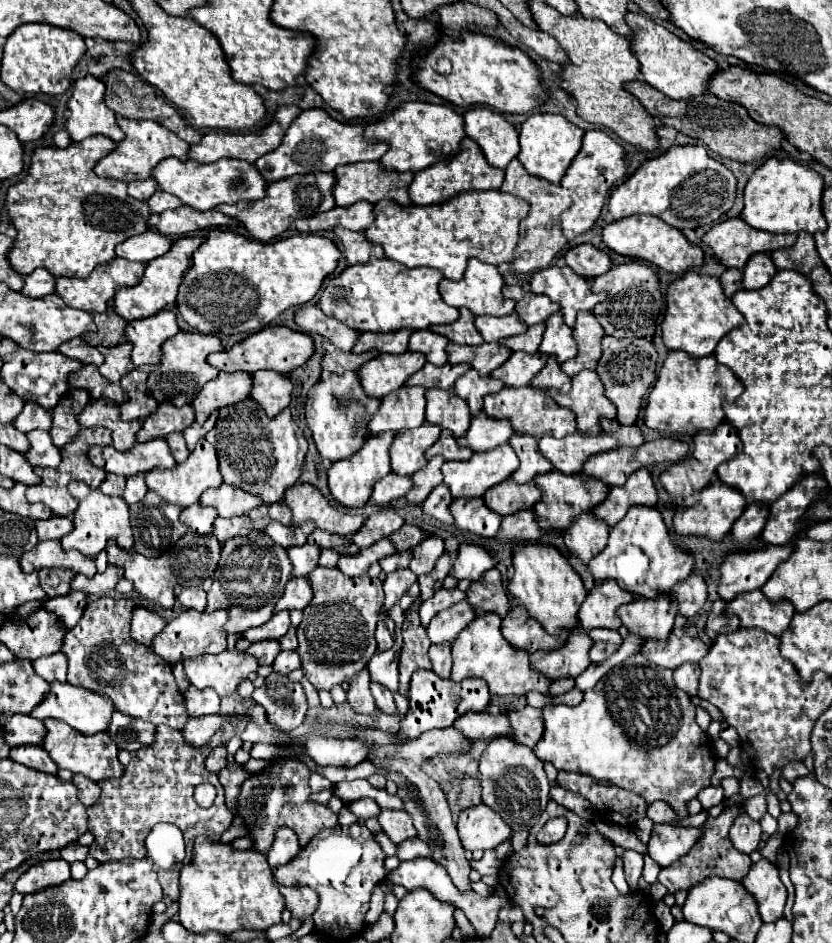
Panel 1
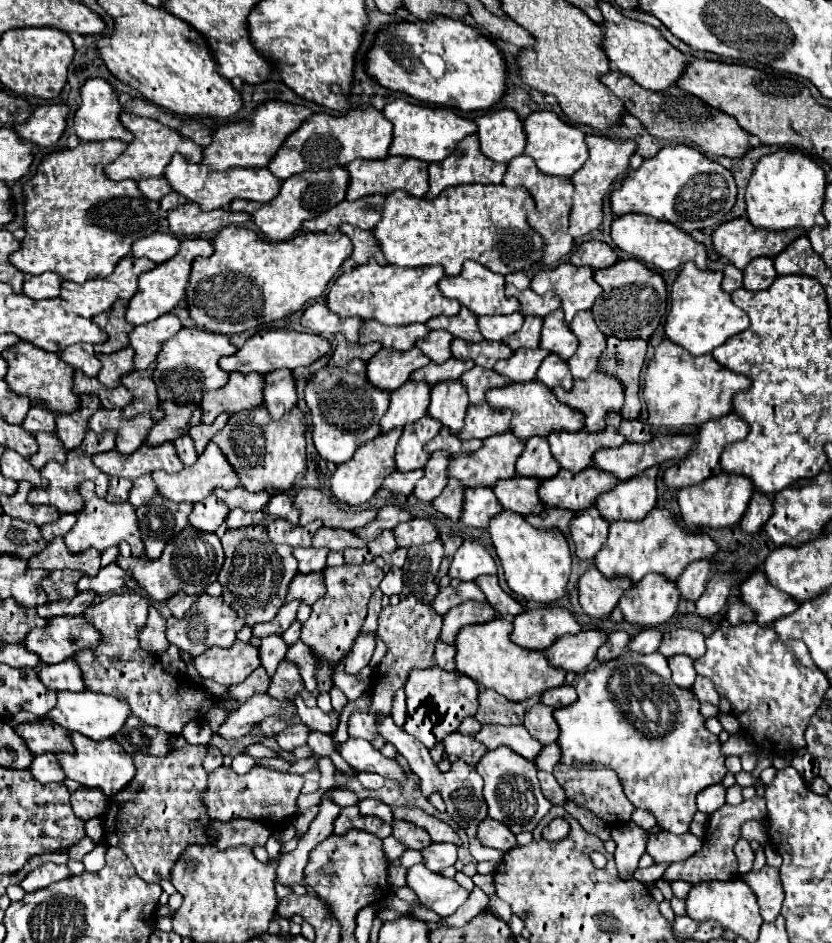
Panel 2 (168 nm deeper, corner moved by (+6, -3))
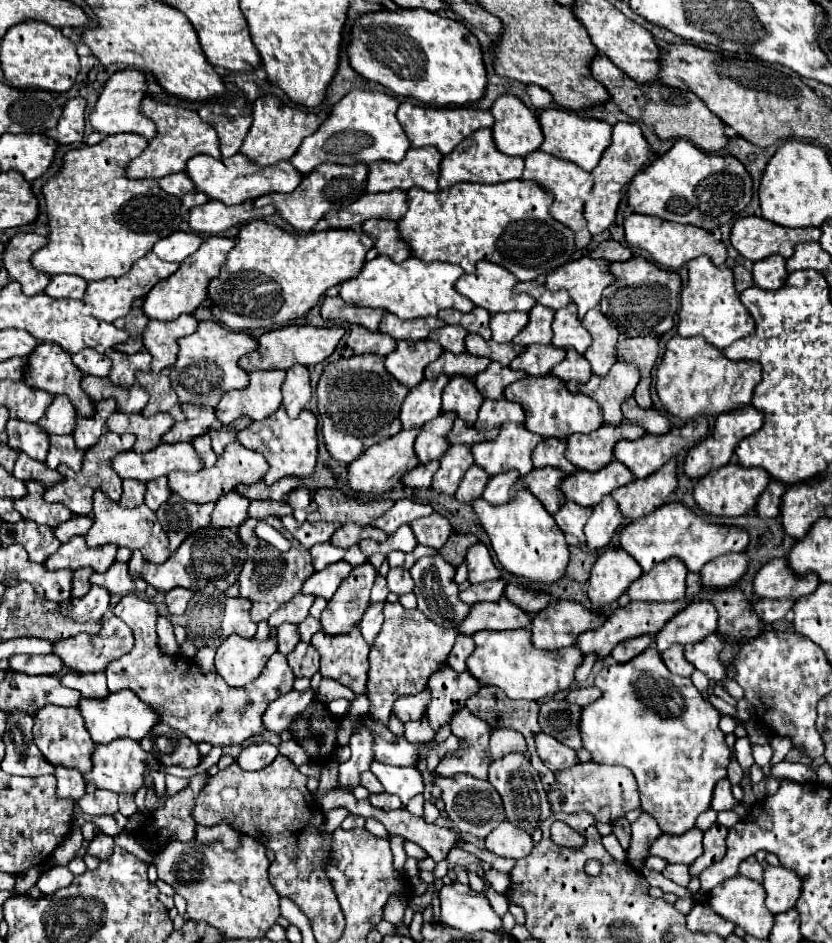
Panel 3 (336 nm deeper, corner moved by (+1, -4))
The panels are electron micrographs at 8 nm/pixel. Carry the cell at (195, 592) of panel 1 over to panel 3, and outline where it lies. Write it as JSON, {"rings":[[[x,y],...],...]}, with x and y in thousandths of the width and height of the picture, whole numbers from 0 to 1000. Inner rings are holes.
{"rings":[[[212,622],[207,627],[200,629],[200,642],[202,642],[202,648],[207,652],[219,652],[224,648],[224,642],[226,637],[231,635],[231,627],[228,625],[219,625],[219,622]]]}

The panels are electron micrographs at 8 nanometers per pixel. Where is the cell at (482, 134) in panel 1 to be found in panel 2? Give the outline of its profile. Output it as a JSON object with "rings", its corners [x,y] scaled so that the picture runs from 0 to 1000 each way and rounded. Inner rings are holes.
{"rings":[[[605,115],[593,121],[581,121],[571,125],[576,138],[578,161],[595,172],[612,172],[614,168],[629,163],[631,157],[631,136],[619,117]]]}

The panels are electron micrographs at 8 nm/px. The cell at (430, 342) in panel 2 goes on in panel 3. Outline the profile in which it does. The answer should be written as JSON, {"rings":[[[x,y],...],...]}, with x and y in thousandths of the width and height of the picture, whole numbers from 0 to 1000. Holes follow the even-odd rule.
{"rings":[[[534,345],[529,351],[519,353],[514,357],[514,362],[526,362],[534,372],[550,376],[550,374],[560,372],[558,370],[558,357],[560,357],[560,349],[555,349],[550,345]]]}

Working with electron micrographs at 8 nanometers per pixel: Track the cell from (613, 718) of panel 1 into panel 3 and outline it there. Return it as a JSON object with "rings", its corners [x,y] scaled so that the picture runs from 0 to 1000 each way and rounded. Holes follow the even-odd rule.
{"rings":[[[779,686],[755,703],[724,707],[714,729],[724,733],[724,739],[700,752],[695,767],[700,792],[709,796],[714,809],[750,811],[762,820],[772,849],[769,858],[788,869],[796,883],[825,883],[834,877],[837,866],[853,858],[858,832],[873,824],[873,813],[877,809],[877,792],[870,786],[870,777],[863,773],[865,756],[844,741],[829,720],[808,716],[800,709],[788,686]]]}

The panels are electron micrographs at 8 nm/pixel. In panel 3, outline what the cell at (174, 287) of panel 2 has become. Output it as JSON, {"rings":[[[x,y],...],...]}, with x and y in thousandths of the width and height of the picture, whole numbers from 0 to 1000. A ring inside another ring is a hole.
{"rings":[[[272,251],[245,253],[240,264],[236,268],[231,268],[228,273],[224,273],[216,279],[214,287],[209,292],[204,292],[204,296],[200,294],[200,298],[192,298],[190,302],[185,302],[185,306],[180,306],[180,311],[175,311],[173,323],[171,323],[171,330],[175,332],[175,336],[190,338],[190,340],[209,340],[219,332],[231,332],[248,317],[250,300],[252,300],[252,296],[257,296],[262,292],[267,279],[272,277],[272,270],[279,262],[281,262],[281,256],[272,253]]]}

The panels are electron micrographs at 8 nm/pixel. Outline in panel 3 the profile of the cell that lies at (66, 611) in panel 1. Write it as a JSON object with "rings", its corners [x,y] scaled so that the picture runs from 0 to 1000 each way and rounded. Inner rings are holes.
{"rings":[[[113,620],[99,635],[82,635],[72,639],[70,648],[94,661],[103,661],[111,656],[120,659],[130,646],[130,637],[132,637],[132,629],[127,629],[125,622]]]}

